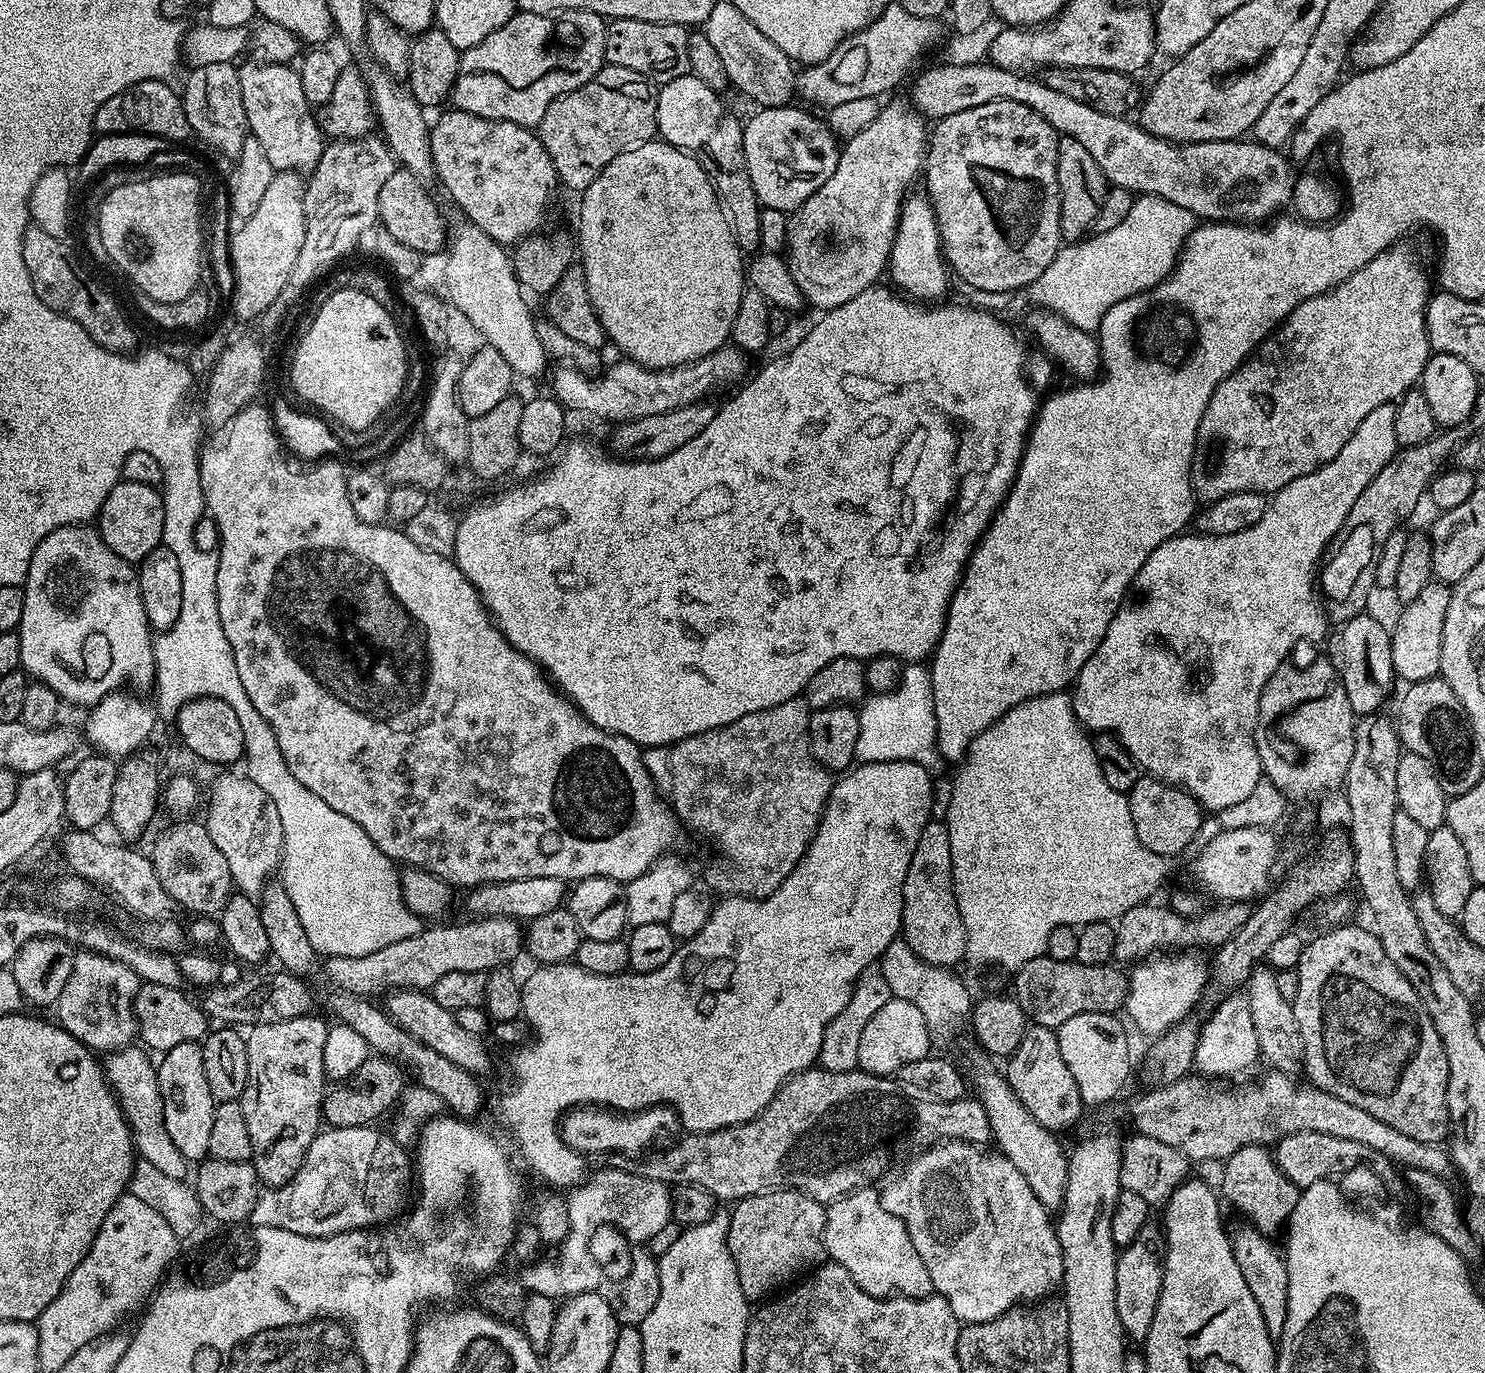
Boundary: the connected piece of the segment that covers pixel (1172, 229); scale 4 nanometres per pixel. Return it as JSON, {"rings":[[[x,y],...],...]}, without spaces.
{"rings":[[[1137,195],[1130,214],[1126,214],[1114,230],[1061,247],[1054,262],[1028,285],[1026,295],[1036,308],[1056,312],[1066,318],[1066,322],[1078,326],[1078,330],[1095,333],[1110,306],[1140,292],[1151,292],[1171,274],[1184,243],[1197,227],[1197,217],[1192,216],[1190,210],[1182,210],[1182,206],[1157,196]]]}

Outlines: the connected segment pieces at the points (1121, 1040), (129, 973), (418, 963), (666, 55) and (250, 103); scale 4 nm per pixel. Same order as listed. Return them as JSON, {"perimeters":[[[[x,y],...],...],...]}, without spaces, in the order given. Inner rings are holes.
{"perimeters":[[[[1110,1012],[1074,1014],[1070,1022],[1055,1029],[1062,1059],[1070,1074],[1074,1074],[1074,1082],[1078,1082],[1078,1094],[1082,1094],[1085,1105],[1111,1105],[1115,1101],[1112,1099],[1123,1090],[1128,1080],[1128,1071],[1132,1068],[1128,1061],[1128,1036],[1116,1019]]],[[[77,951],[72,958],[70,982],[66,982],[62,994],[54,1005],[57,1016],[55,1019],[61,1028],[65,1028],[71,1036],[78,1038],[78,1042],[82,1042],[97,1054],[117,1052],[120,1048],[129,1047],[138,1036],[134,1005],[136,992],[140,989],[141,983],[140,976],[134,974],[134,970],[130,970],[130,966],[126,966],[114,958],[106,958],[97,952]]],[[[486,916],[469,921],[469,924],[444,924],[441,928],[425,927],[414,938],[402,938],[402,942],[382,946],[382,950],[329,955],[325,964],[323,961],[322,972],[328,975],[333,989],[376,998],[379,992],[388,994],[402,988],[430,990],[442,974],[454,974],[454,970],[487,973],[511,965],[511,960],[525,947],[521,921],[510,916]]],[[[612,20],[607,29],[604,43],[604,59],[607,63],[622,66],[626,70],[634,70],[634,74],[642,74],[657,85],[669,84],[674,78],[689,75],[689,29],[685,25],[641,20]]],[[[241,63],[238,68],[242,86],[242,101],[251,139],[257,140],[262,145],[262,151],[265,152],[273,170],[291,170],[301,174],[311,173],[318,158],[322,158],[326,137],[320,128],[320,121],[313,105],[308,104],[306,94],[302,94],[300,74],[286,64],[251,63],[244,65]]]]}

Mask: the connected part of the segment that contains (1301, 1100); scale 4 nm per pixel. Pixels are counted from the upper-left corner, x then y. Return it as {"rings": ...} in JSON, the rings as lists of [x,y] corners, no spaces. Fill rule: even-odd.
{"rings":[[[1268,1070],[1265,1076],[1258,1077],[1253,1084],[1232,1084],[1236,1082],[1221,1082],[1216,1078],[1201,1078],[1199,1075],[1189,1074],[1184,1076],[1181,1080],[1175,1080],[1172,1084],[1162,1084],[1153,1087],[1151,1090],[1144,1090],[1148,1092],[1142,1093],[1137,1100],[1129,1102],[1128,1116],[1136,1123],[1135,1131],[1139,1133],[1139,1135],[1145,1136],[1146,1138],[1155,1138],[1158,1142],[1166,1142],[1166,1146],[1174,1146],[1174,1150],[1178,1150],[1192,1162],[1196,1162],[1196,1160],[1217,1160],[1217,1162],[1223,1162],[1229,1160],[1242,1146],[1250,1146],[1251,1144],[1263,1144],[1268,1146],[1273,1142],[1280,1141],[1284,1136],[1302,1134],[1303,1131],[1313,1131],[1315,1133],[1332,1134],[1335,1137],[1348,1138],[1351,1141],[1365,1143],[1366,1146],[1370,1146],[1380,1154],[1384,1154],[1386,1158],[1392,1160],[1395,1165],[1404,1168],[1421,1168],[1430,1174],[1438,1174],[1439,1176],[1444,1176],[1445,1173],[1449,1171],[1450,1152],[1443,1143],[1431,1144],[1430,1142],[1418,1142],[1418,1138],[1410,1138],[1408,1135],[1402,1134],[1402,1130],[1394,1130],[1394,1126],[1386,1126],[1386,1122],[1378,1122],[1378,1118],[1374,1118],[1374,1114],[1366,1114],[1366,1110],[1362,1110],[1359,1106],[1354,1106],[1350,1102],[1346,1102],[1343,1098],[1338,1098],[1329,1092],[1323,1092],[1320,1088],[1313,1088],[1311,1086],[1305,1086],[1305,1088],[1303,1088],[1302,1085],[1295,1084],[1292,1080],[1295,1079],[1293,1079],[1289,1073],[1277,1072],[1275,1070]]]}

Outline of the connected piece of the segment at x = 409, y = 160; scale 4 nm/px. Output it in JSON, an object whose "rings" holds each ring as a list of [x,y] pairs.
{"rings":[[[374,68],[368,74],[369,95],[373,100],[373,111],[375,119],[378,121],[379,131],[382,139],[396,157],[396,163],[405,172],[412,172],[416,179],[421,182],[431,181],[434,176],[432,167],[432,155],[430,154],[430,120],[427,120],[425,109],[421,108],[411,95],[403,87],[400,88],[397,79],[391,72],[380,68]]]}

